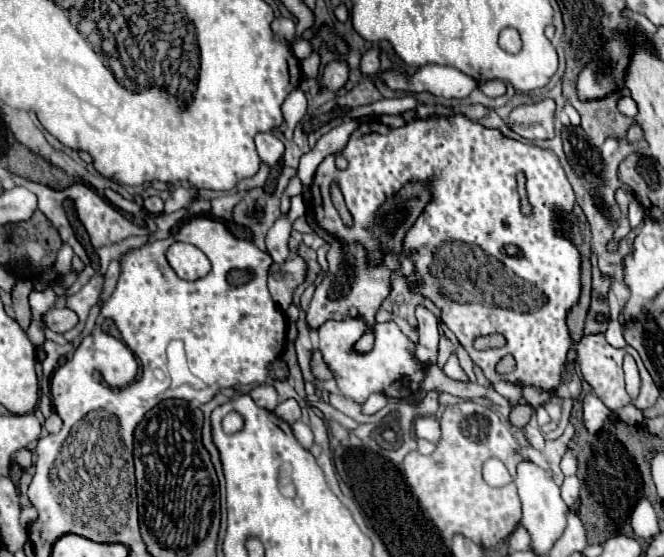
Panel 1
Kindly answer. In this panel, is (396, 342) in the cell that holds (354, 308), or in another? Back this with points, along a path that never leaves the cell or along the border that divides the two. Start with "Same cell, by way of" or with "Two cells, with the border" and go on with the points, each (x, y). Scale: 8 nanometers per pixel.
Two cells, with the border (355, 351), (358, 353), (372, 352), (374, 346), (373, 326), (376, 323)

